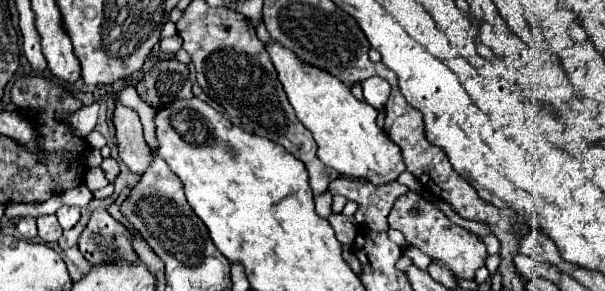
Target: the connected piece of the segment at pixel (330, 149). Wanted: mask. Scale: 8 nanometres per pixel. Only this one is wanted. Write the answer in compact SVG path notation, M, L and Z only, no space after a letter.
M269 43L267 51L279 73L279 81L285 87L291 107L295 109L305 129L311 131L319 147L317 157L327 167L339 171L339 175L367 179L373 185L387 185L397 181L397 177L405 171L405 161L399 153L399 147L387 137L383 129L377 127L377 109L365 101L357 101L343 81L321 69L301 63L279 43Z

